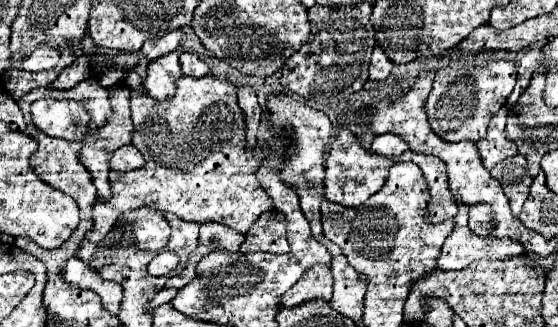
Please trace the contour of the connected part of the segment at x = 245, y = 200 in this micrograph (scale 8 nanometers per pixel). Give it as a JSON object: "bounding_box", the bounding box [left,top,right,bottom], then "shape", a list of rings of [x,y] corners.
{"bounding_box":[80,76,274,262],"shape":[[[182,76],[176,82],[176,96],[172,100],[158,102],[146,94],[132,92],[130,110],[132,110],[130,118],[134,124],[132,144],[142,152],[146,164],[128,174],[110,174],[112,200],[110,202],[98,200],[94,206],[94,228],[88,232],[88,236],[80,246],[82,262],[90,262],[92,254],[96,252],[96,246],[112,230],[120,214],[124,214],[126,210],[136,210],[140,206],[150,206],[160,212],[172,212],[188,222],[198,222],[198,224],[220,222],[242,234],[248,232],[248,228],[262,212],[274,208],[270,196],[264,192],[264,188],[254,176],[262,160],[270,158],[270,154],[258,146],[252,150],[244,148],[244,140],[246,140],[244,112],[240,112],[240,106],[236,102],[236,86],[230,80],[216,76],[204,76],[204,78]]]}

